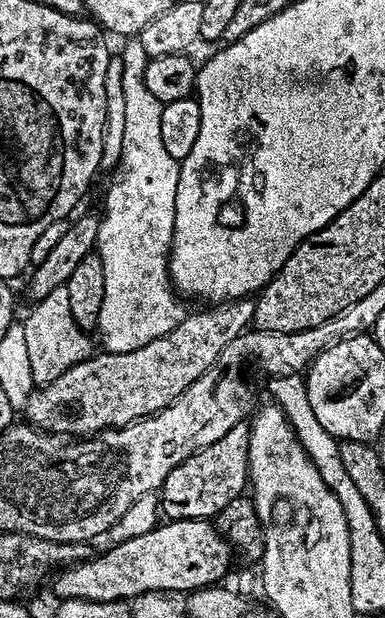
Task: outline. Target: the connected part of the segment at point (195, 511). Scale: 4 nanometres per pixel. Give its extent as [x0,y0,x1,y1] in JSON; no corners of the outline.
[159,424,249,521]

